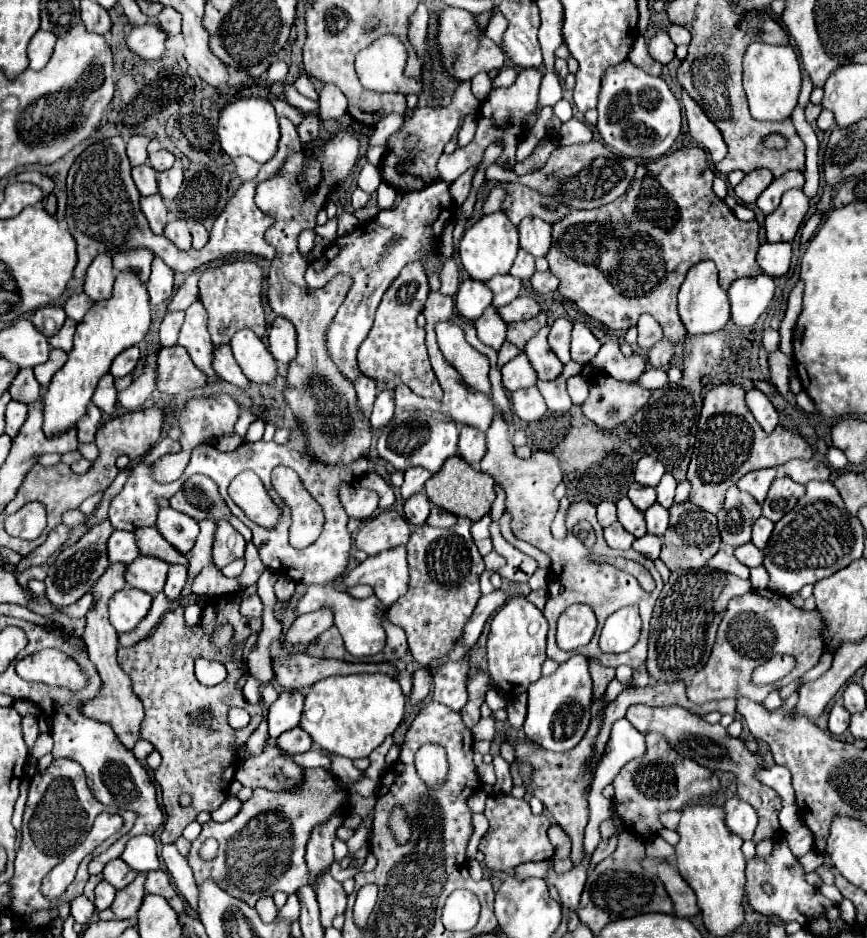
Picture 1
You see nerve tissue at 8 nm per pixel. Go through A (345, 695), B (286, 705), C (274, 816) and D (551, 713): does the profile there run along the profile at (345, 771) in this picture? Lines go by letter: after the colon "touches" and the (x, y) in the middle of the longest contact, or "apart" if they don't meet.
A: touches (341, 755)
B: apart
C: touches (337, 779)
D: apart

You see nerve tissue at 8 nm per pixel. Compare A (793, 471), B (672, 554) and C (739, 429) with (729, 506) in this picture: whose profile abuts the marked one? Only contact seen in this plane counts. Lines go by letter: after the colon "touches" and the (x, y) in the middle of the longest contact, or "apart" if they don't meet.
A: apart
B: touches (718, 530)
C: touches (724, 498)

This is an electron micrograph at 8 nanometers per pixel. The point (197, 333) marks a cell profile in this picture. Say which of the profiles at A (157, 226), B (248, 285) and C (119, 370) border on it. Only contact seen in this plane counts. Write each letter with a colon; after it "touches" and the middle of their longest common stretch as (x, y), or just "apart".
A: apart
B: touches (207, 320)
C: apart

